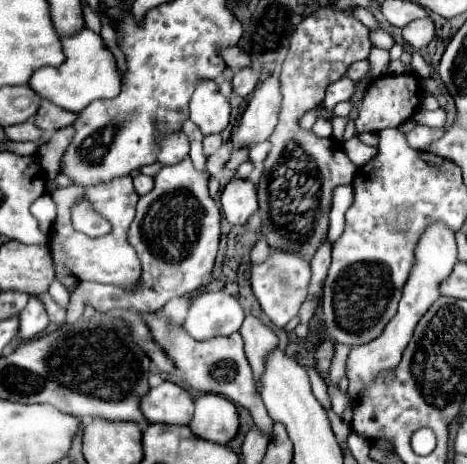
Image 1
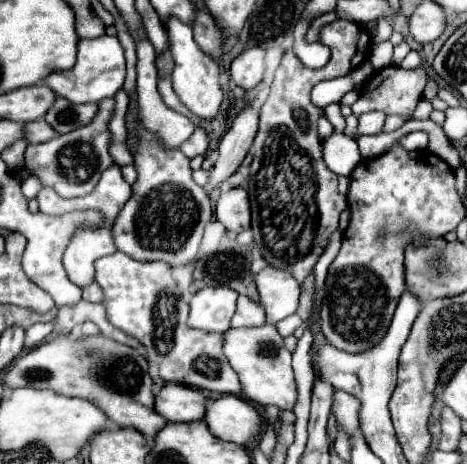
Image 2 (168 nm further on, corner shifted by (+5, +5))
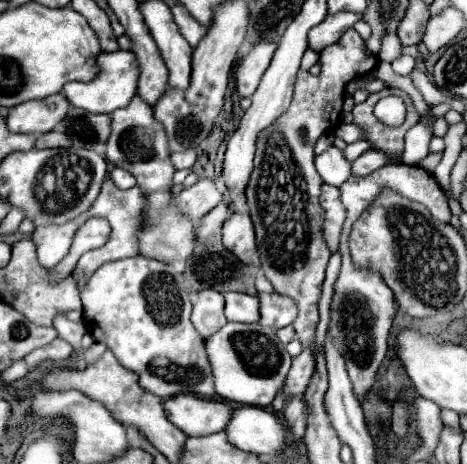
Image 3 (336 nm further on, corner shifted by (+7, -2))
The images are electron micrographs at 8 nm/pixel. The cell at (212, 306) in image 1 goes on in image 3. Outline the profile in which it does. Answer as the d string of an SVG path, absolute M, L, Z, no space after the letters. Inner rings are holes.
M204 290L198 294L192 310L192 324L202 338L210 338L226 324L224 296L216 290Z

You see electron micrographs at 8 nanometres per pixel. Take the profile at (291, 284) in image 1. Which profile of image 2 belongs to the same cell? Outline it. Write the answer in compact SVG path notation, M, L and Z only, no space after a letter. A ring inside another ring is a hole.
M266 267L256 275L256 285L260 293L260 301L266 309L266 323L274 325L288 315L296 313L300 285L294 277L282 269Z

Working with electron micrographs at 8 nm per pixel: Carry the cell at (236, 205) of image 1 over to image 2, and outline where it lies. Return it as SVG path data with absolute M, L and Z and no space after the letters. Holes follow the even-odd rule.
M230 189L216 203L216 217L232 233L242 233L250 227L250 203L244 189Z

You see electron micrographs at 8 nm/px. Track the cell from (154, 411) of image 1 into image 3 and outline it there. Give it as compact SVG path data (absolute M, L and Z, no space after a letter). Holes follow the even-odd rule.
M188 392L168 398L164 402L164 412L168 420L186 436L208 436L212 432L222 432L232 414L226 404Z

